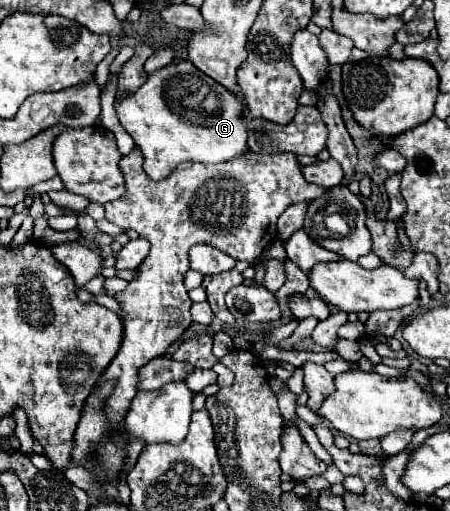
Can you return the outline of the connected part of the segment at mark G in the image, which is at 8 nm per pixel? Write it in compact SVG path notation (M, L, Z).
M189 60L175 66L169 64L149 74L147 82L135 94L115 104L115 110L117 110L121 126L131 134L135 144L141 148L145 156L143 168L151 180L165 180L167 176L171 176L171 172L179 164L185 164L185 162L219 164L239 154L245 156L251 152L247 144L247 136L249 136L247 122L251 122L251 118L245 118L245 108L239 102L239 98L231 90L219 86L219 82L211 80L207 74L199 72Z

